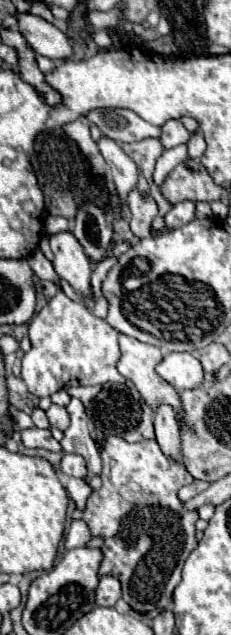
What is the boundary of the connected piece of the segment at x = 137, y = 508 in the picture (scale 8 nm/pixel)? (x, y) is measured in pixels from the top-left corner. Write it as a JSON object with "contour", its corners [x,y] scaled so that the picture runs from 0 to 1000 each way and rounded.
{"contour":[[[459,685],[433,704],[433,720],[442,720],[442,742],[433,742],[442,767],[381,783],[364,814],[355,814],[390,833],[390,843],[450,849],[450,858],[433,861],[450,877],[433,883],[424,906],[502,909],[528,921],[528,943],[589,965],[719,959],[745,950],[753,924],[779,918],[797,883],[857,858],[840,846],[857,802],[797,805],[797,792],[771,786],[771,770],[797,764],[823,764],[840,754],[788,729],[753,726],[745,720],[693,710],[693,701],[675,698],[675,691],[554,698],[528,688]]]}

